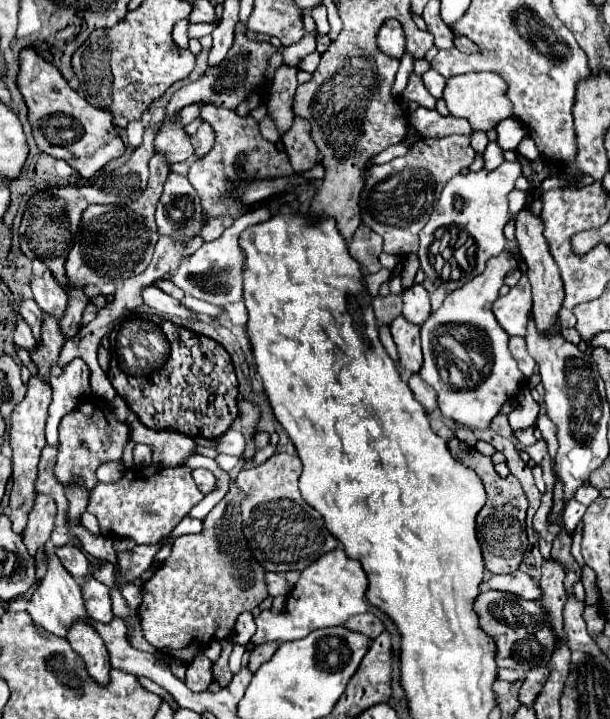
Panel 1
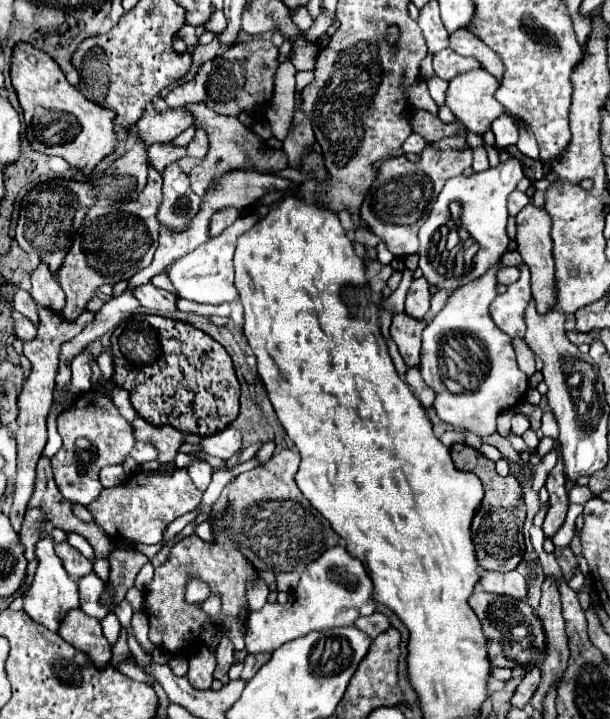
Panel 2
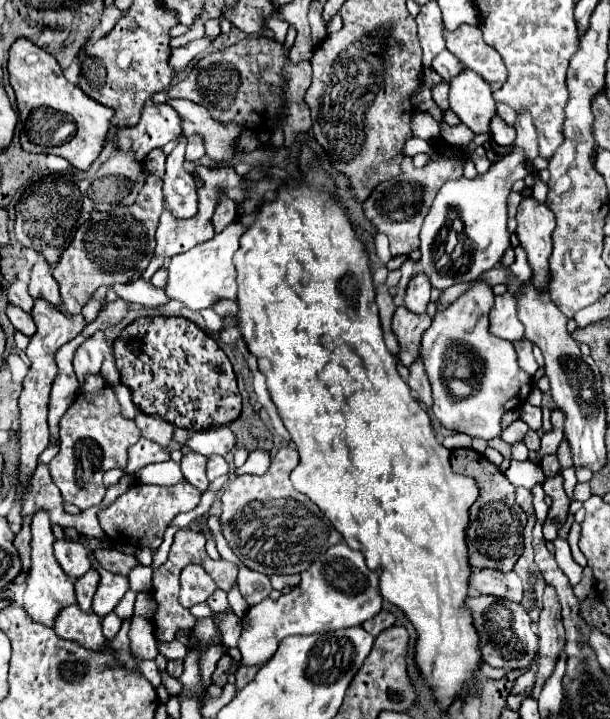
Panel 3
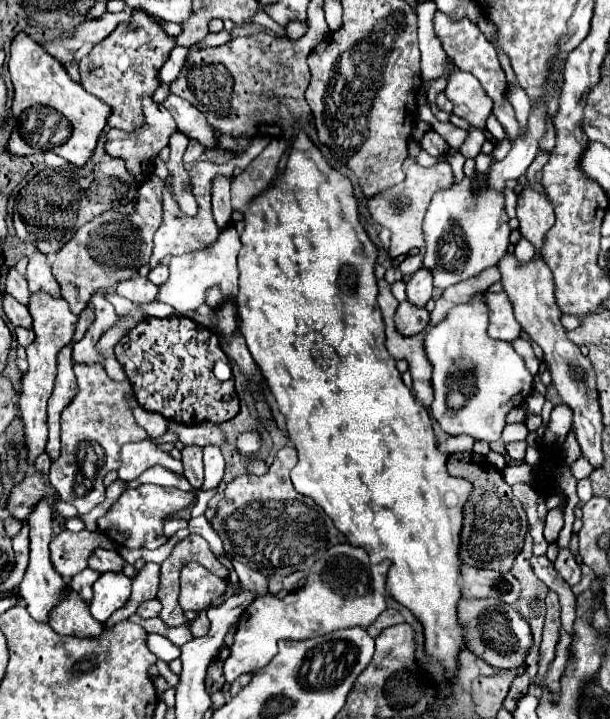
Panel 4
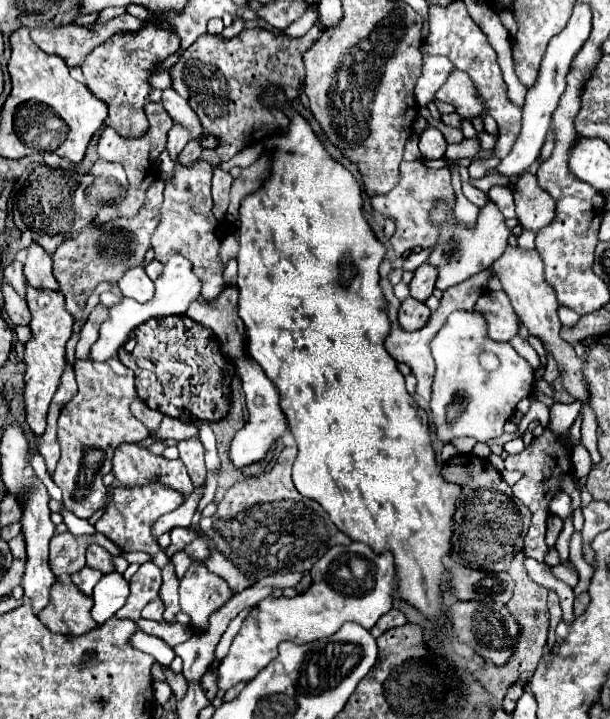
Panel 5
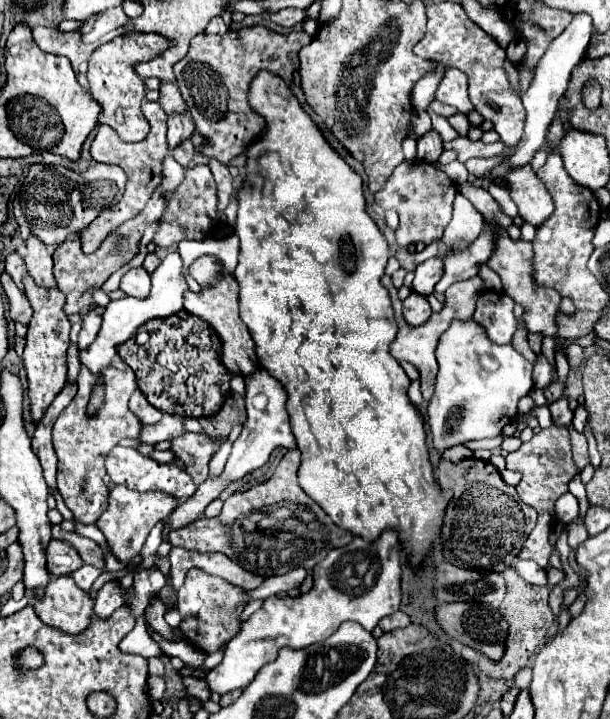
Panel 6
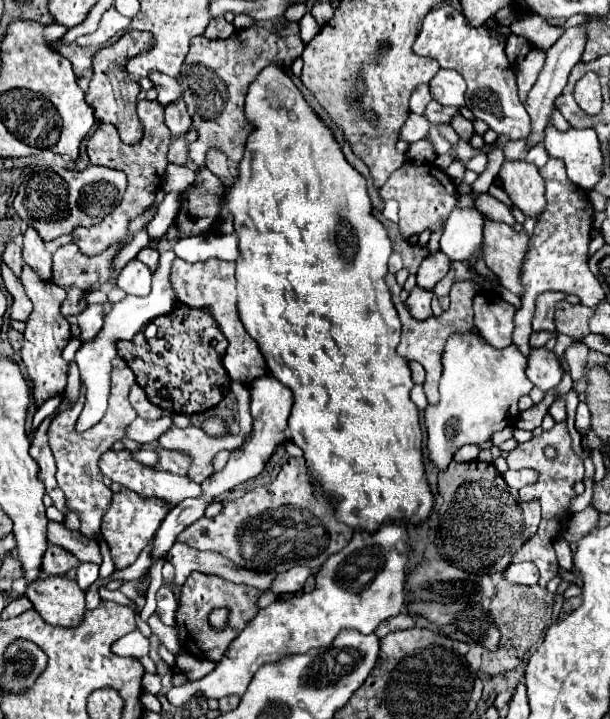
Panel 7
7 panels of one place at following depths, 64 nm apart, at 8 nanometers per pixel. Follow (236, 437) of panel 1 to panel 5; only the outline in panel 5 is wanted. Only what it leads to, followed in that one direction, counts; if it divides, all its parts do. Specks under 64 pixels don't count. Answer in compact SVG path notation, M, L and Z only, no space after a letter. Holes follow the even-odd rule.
M164 416L162 424L158 426L158 432L150 432L150 438L154 438L154 440L166 440L166 438L184 440L184 438L192 438L196 434L198 434L198 428L194 424L186 424L178 418Z

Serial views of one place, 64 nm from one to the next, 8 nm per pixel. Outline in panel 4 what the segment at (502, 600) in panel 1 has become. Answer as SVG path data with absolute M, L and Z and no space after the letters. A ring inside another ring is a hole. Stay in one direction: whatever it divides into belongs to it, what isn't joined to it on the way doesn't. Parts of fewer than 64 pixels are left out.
M462 598L458 602L458 622L464 628L464 644L468 650L472 650L478 658L488 662L494 668L516 668L522 664L530 644L530 626L522 616L518 616L518 610L498 598L482 598L482 600L470 600Z

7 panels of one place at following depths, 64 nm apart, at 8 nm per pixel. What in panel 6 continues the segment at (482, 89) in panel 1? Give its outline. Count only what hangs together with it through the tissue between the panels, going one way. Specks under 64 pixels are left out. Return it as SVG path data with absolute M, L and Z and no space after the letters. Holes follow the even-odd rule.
M448 68L444 72L440 84L438 84L436 98L442 104L458 108L462 114L470 112L472 104L468 100L468 78L466 78L466 74L456 70L456 68Z

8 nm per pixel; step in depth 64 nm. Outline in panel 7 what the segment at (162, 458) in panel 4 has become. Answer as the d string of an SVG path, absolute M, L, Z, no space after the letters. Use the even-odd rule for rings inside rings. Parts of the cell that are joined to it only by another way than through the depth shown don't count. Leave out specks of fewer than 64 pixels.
M108 450L106 454L102 454L102 458L100 458L100 462L98 462L102 474L108 476L112 482L118 482L118 484L122 484L122 486L134 490L134 492L140 494L140 496L160 498L160 500L168 502L170 506L178 504L178 502L184 500L184 498L200 498L200 496L202 496L200 484L192 482L188 476L176 476L176 474L172 474L172 472L154 470L154 468L150 468L150 466L138 464L136 460L132 460L130 454L132 454L130 450L120 450L120 452Z

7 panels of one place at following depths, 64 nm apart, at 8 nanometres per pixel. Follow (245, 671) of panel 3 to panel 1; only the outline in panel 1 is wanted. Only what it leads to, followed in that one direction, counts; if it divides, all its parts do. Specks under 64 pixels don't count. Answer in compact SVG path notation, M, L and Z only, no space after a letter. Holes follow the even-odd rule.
M270 642L270 644L262 644L262 646L252 648L252 652L250 652L250 662L248 662L248 670L254 674L264 662L268 662L268 660L272 658L272 654L276 652L278 646L280 646L280 644Z

